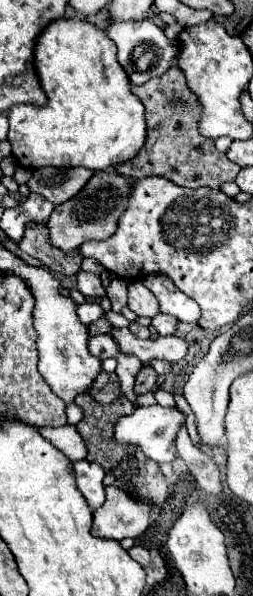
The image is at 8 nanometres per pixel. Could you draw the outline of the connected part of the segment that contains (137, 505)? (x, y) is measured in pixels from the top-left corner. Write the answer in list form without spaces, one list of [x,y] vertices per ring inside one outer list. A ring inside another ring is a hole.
[[[115,486],[105,488],[107,500],[105,504],[93,512],[93,528],[91,532],[99,538],[137,538],[143,534],[149,526],[149,514],[151,506],[141,500],[133,500],[131,496],[125,496],[123,490]]]

